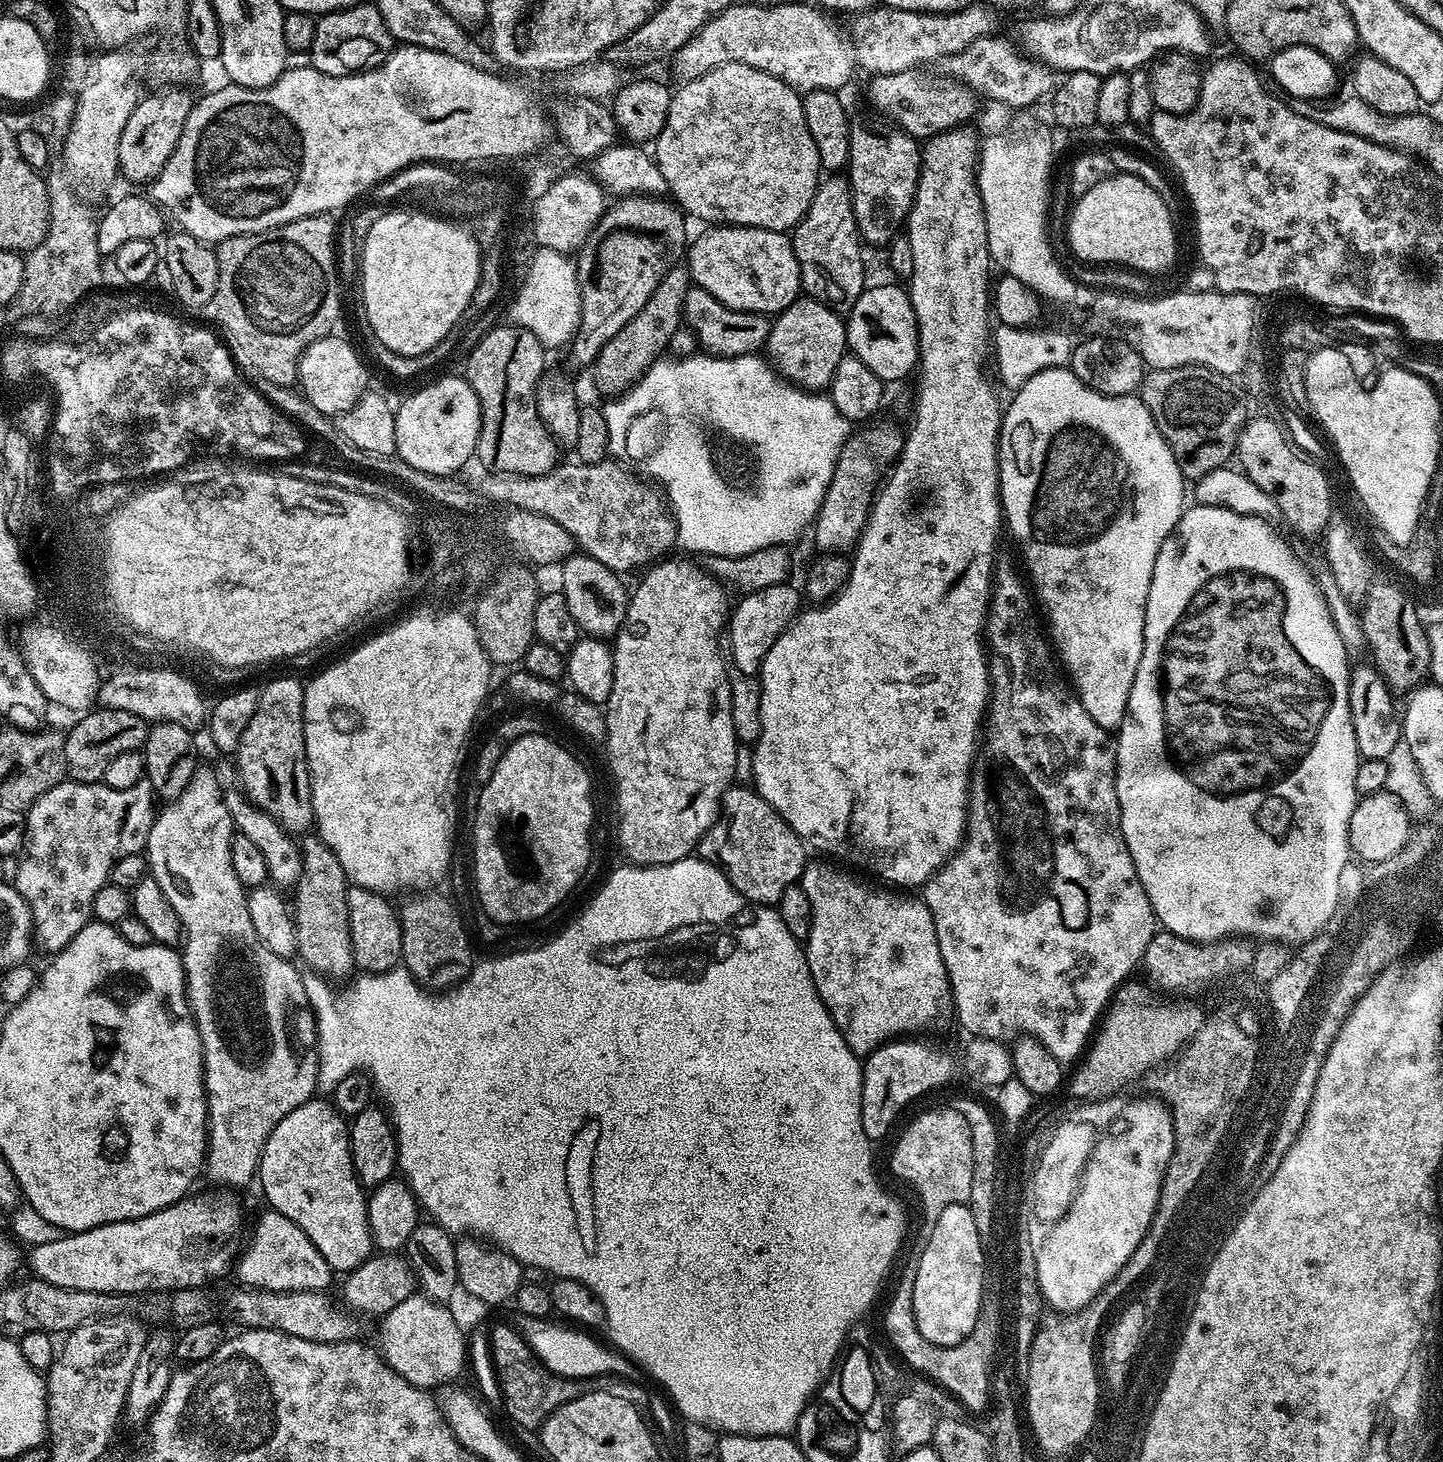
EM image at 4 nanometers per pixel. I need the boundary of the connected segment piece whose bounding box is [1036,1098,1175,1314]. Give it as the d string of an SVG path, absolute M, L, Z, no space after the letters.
M1156 1098L1144 1099L1148 1100L1132 1100L1123 1105L1128 1110L1128 1124L1132 1124L1132 1128L1128 1128L1120 1140L1095 1141L1095 1149L1091 1149L1087 1157L1068 1212L1047 1229L1036 1248L1040 1295L1048 1308L1060 1312L1056 1314L1075 1314L1085 1308L1102 1286L1120 1273L1152 1224L1164 1174L1174 1153L1175 1126L1167 1104Z

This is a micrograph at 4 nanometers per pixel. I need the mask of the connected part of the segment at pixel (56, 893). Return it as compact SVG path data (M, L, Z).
M68 778L63 784L46 790L42 798L30 805L24 818L24 847L15 861L14 887L32 911L34 944L39 951L41 948L47 954L63 953L71 945L74 934L78 934L78 930L82 930L93 919L94 894L98 894L98 890L109 883L112 867L122 858L139 856L147 849L154 819L152 795L152 782L147 778L126 790L114 790L102 782L84 784L81 780Z

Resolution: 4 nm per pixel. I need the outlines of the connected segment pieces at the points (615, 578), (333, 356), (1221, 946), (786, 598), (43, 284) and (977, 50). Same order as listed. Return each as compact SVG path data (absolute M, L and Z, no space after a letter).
M573 554L559 565L560 584L566 606L570 606L570 614L574 614L574 622L578 622L581 633L597 638L612 638L620 631L626 618L629 589L624 589L621 577L610 566L602 566L598 558L587 554Z
M337 334L323 336L315 340L300 356L298 388L304 397L322 414L329 418L341 416L350 410L369 391L368 368L360 361L360 356Z
M1160 930L1150 938L1150 946L1146 946L1142 972L1148 975L1147 983L1157 993L1167 994L1172 998L1196 998L1199 992L1206 991L1208 987L1220 986L1221 977L1239 972L1248 965L1250 959L1251 952L1243 948L1243 945L1234 945L1230 938L1215 942L1197 942Z
M791 583L778 586L766 586L766 590L758 590L749 596L740 596L740 605L733 607L730 619L726 624L726 639L730 642L732 655L730 663L738 666L742 674L756 676L760 671L766 654L770 654L770 646L788 629L801 611L802 592L799 587L792 588Z
M60 192L48 202L48 229L46 238L38 242L31 252L24 256L24 273L22 286L18 286L18 294L12 299L11 311L21 312L24 316L32 316L35 312L60 312L63 308L71 309L79 305L104 280L102 257L98 250L98 216L92 213L88 204L83 204L76 196L68 192Z
M1000 34L984 36L974 41L966 50L954 56L944 56L935 61L935 71L941 76L951 76L963 81L973 92L989 96L1008 108L1028 108L1040 99L1051 97L1056 91L1058 76L1055 76L1053 65L1035 55L1027 56L1019 52L1008 40L1003 40Z

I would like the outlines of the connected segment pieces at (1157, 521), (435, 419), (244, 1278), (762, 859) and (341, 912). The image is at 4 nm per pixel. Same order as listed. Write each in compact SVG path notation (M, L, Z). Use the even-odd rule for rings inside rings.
M1065 366L1063 368L1047 368L1034 374L1034 378L1030 378L1030 382L1015 389L1013 396L1016 397L1009 404L1007 401L1000 422L998 451L1000 454L1002 516L1006 521L1007 531L1009 528L1013 538L1020 543L1024 564L1028 567L1029 577L1027 576L1027 579L1030 584L1030 579L1032 579L1033 585L1031 584L1031 587L1034 589L1035 599L1042 605L1047 627L1048 624L1052 627L1050 640L1058 653L1058 660L1063 671L1070 677L1071 687L1079 696L1086 714L1090 714L1090 718L1094 718L1094 722L1098 722L1098 726L1116 730L1124 723L1124 717L1128 711L1130 690L1134 686L1134 678L1138 674L1138 662L1142 658L1144 615L1150 594L1150 582L1154 578L1154 562L1164 543L1170 539L1176 524L1180 521L1180 515L1185 510L1184 487L1186 487L1186 481L1180 473L1180 467L1170 446L1162 438L1150 410L1141 402L1139 395L1103 396L1100 392L1088 387L1087 383L1077 376L1071 367Z
M444 376L433 384L417 390L413 396L405 398L396 408L394 438L396 456L404 460L414 470L422 470L431 476L451 477L468 459L476 456L476 443L480 437L480 403L467 379Z
M264 1210L257 1218L248 1245L243 1245L235 1261L234 1272L235 1268L245 1289L262 1292L324 1292L334 1277L334 1270L304 1231L290 1218L271 1210Z
M729 786L724 792L724 797L720 799L720 815L717 816L716 821L710 826L710 830L699 842L699 859L705 860L725 876L730 882L730 886L734 886L734 890L738 894L742 894L749 905L779 905L782 893L791 884L799 881L806 865L809 863L809 849L804 841L800 839L800 835L772 809L770 802L762 799L755 787L736 787Z
M305 833L299 845L304 862L303 874L294 888L297 955L313 971L342 976L353 971L355 965L349 934L347 872L319 833Z

